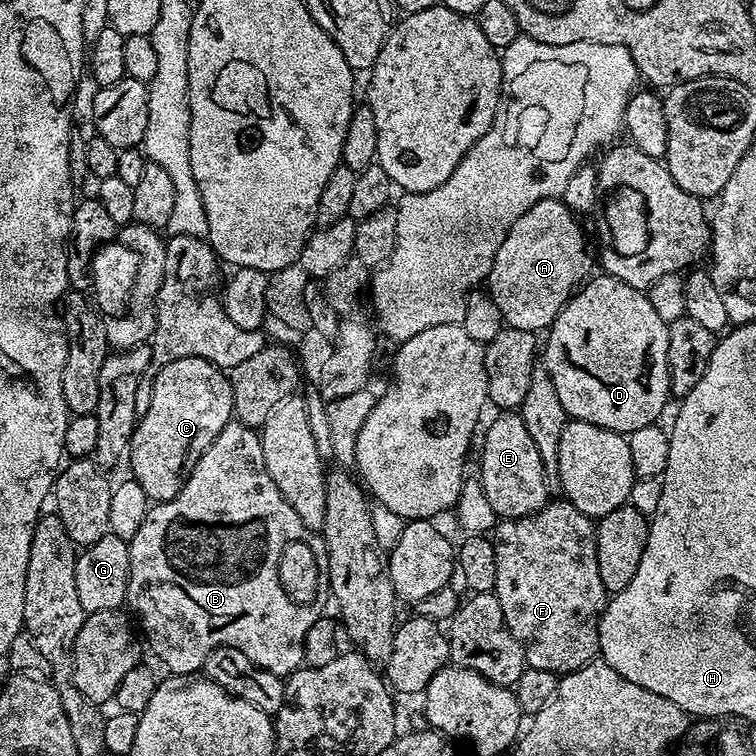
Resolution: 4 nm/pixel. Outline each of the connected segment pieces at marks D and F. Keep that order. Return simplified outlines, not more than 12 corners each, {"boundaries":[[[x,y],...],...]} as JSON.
{"boundaries":[[[607,274],[542,366],[573,420],[627,434],[670,401],[668,323]],[[593,517],[500,520],[495,594],[525,665],[597,659]]]}

